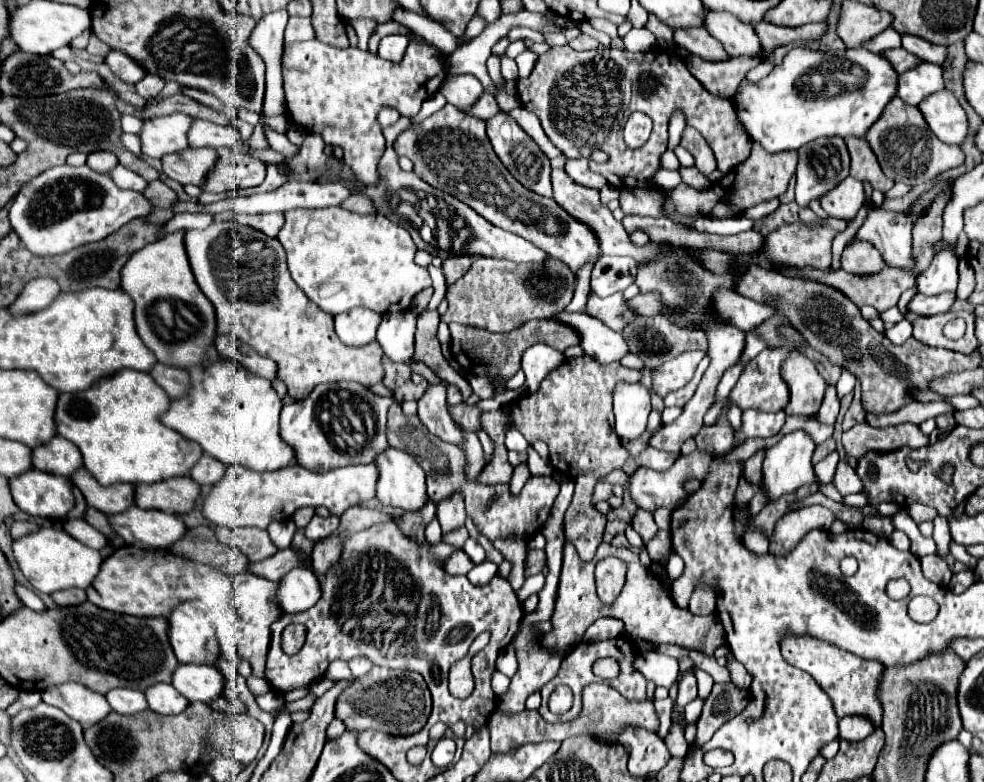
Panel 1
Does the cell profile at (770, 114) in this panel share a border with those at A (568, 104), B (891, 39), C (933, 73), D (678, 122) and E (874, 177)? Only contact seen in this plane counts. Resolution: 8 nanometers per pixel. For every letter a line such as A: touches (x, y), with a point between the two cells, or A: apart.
A: touches (739, 122)
B: touches (870, 50)
C: touches (896, 85)
D: apart
E: touches (854, 136)

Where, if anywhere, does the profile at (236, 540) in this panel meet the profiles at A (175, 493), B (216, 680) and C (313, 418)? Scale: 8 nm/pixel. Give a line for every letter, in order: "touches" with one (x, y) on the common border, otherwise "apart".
A: apart
B: apart
C: apart

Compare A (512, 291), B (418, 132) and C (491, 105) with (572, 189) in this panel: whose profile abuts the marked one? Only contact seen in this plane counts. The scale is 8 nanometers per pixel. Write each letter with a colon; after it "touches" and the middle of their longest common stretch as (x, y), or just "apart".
A: apart
B: touches (580, 222)
C: apart

